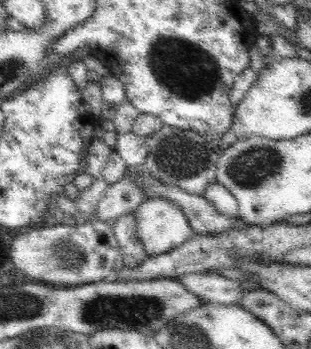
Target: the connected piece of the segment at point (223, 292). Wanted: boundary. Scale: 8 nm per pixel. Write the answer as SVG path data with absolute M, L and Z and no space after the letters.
M190 273L172 277L173 281L183 283L184 286L198 295L205 302L216 304L237 304L238 299L247 289L243 288L239 281L231 280L220 274Z

